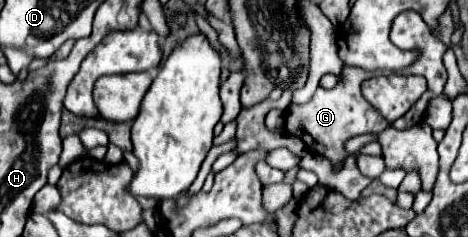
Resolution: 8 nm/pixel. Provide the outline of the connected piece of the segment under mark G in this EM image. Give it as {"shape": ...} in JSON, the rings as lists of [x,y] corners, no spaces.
{"shape":[[[343,66],[343,74],[337,82],[335,88],[317,88],[313,98],[305,104],[295,104],[291,102],[287,112],[285,112],[285,132],[291,136],[301,138],[311,152],[321,154],[323,158],[331,160],[333,170],[347,158],[345,142],[357,134],[365,132],[381,132],[387,128],[387,120],[361,96],[361,82],[369,80],[379,74],[389,74],[389,70],[357,70]]]}

